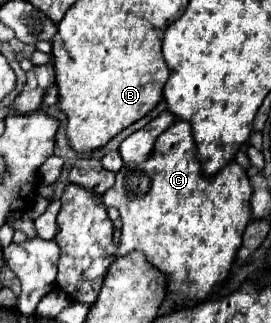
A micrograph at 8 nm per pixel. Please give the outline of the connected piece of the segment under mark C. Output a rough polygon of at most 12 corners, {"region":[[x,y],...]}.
{"region":[[176,120],[102,204],[176,306],[226,282],[252,218],[236,162]]}

